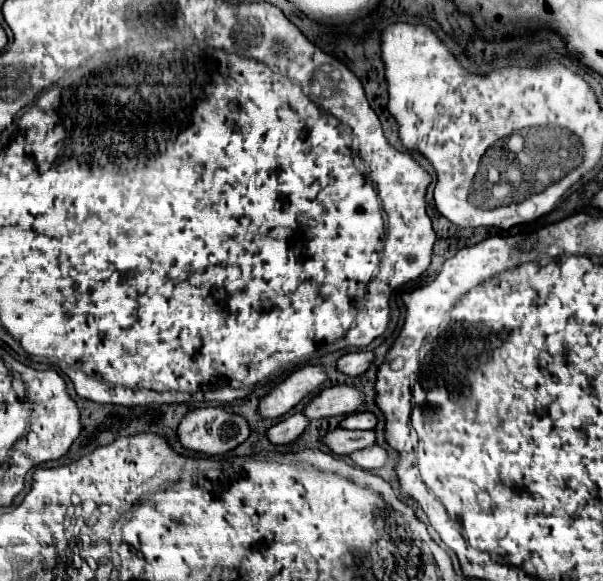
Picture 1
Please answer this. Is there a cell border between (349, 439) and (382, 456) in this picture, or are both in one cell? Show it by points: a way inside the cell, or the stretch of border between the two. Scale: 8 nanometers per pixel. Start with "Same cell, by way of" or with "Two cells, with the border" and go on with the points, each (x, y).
Two cells, with the border (348, 459), (353, 452), (357, 452), (357, 450), (362, 450), (363, 448), (368, 448), (369, 446), (374, 446), (376, 444)

